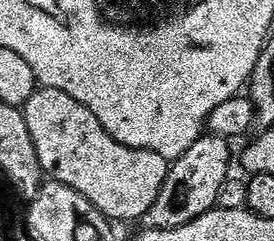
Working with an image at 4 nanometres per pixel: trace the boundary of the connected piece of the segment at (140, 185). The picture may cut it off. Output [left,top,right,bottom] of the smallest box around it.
[21,87,169,221]

